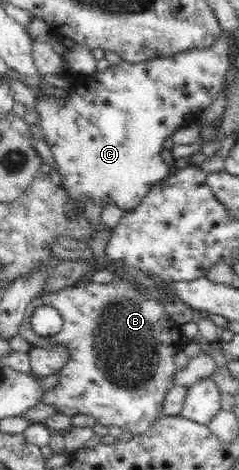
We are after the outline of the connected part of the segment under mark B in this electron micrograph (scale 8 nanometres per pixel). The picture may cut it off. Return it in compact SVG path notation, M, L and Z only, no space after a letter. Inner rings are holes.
M115 275L110 284L93 282L67 286L57 291L45 292L30 301L25 317L20 321L18 334L30 345L63 344L71 352L69 363L65 363L65 367L61 367L57 373L60 375L57 385L46 391L43 402L55 405L57 411L68 416L87 414L95 417L97 423L108 427L117 425L133 436L147 433L157 419L164 416L161 407L165 395L175 384L175 354L182 347L182 334L179 325L163 310L161 304L141 296L146 291L148 290L143 287L133 288ZM42 305L51 305L62 315L63 323L59 333L43 337L33 331L30 322L32 313L36 307Z

